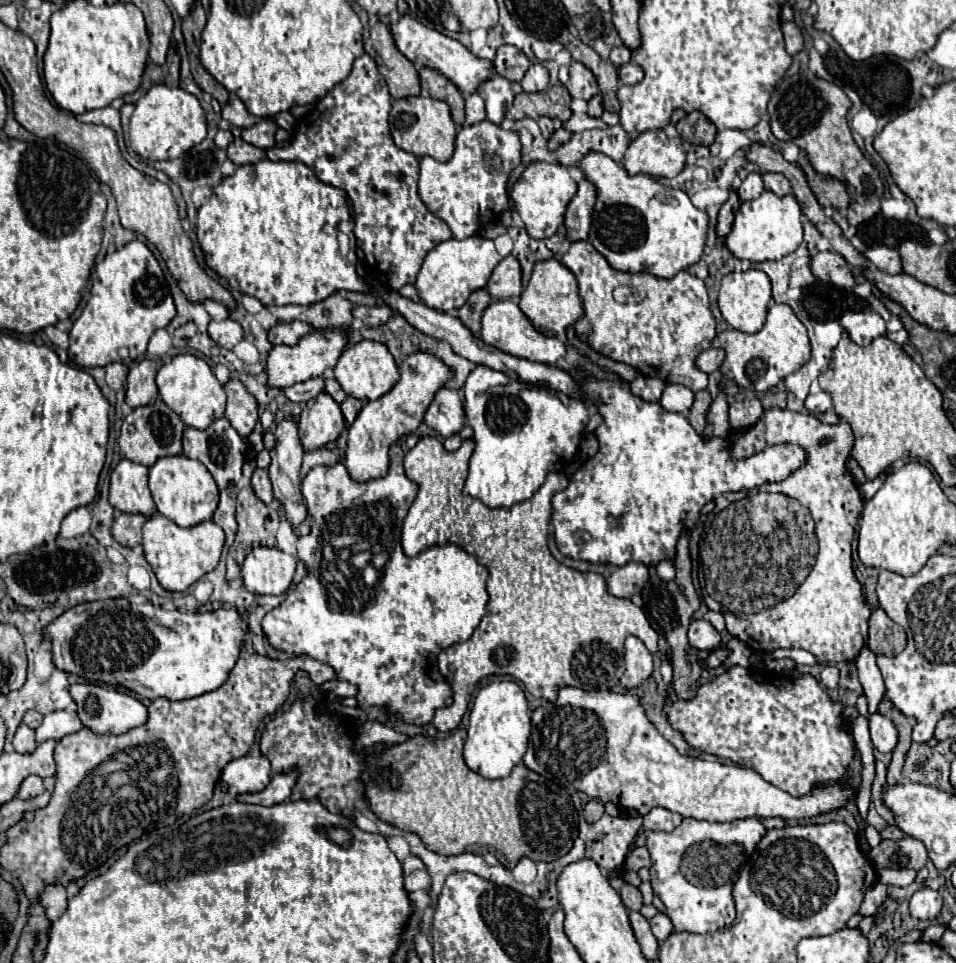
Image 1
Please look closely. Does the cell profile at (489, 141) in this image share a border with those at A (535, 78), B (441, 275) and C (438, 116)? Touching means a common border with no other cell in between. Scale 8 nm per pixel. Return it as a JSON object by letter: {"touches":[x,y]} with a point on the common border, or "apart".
{"A":"apart","B":{"touches":[466,237]},"C":{"touches":[452,153]}}

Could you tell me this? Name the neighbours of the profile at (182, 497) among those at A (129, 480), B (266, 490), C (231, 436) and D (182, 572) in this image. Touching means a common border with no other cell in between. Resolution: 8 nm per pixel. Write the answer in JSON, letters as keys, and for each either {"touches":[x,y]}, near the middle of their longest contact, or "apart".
{"A":{"touches":[149,490]},"B":"apart","C":{"touches":[204,466]},"D":{"touches":[182,526]}}

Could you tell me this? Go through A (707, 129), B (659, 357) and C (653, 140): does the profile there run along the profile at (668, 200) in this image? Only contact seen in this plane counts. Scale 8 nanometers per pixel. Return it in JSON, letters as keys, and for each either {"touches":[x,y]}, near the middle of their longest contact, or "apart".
{"A":"apart","B":{"touches":[630,272]},"C":{"touches":[639,172]}}

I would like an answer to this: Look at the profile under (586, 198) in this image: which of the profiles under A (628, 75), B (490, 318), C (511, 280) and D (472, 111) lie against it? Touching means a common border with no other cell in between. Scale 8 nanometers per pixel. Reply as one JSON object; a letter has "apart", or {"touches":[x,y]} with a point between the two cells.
{"A":"apart","B":"apart","C":"apart","D":"apart"}

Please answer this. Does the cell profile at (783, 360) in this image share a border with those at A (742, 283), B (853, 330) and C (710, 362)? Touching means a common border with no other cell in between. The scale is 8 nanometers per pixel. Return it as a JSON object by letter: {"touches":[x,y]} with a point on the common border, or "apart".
{"A":{"touches":[757,330]},"B":"apart","C":{"touches":[724,355]}}

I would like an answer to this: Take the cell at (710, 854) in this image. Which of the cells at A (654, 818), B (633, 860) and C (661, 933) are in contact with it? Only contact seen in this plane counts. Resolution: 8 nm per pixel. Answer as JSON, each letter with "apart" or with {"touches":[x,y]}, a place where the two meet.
{"A":{"touches":[664,831]},"B":{"touches":[650,856]},"C":{"touches":[670,921]}}

